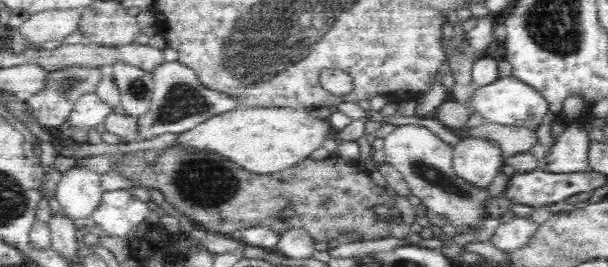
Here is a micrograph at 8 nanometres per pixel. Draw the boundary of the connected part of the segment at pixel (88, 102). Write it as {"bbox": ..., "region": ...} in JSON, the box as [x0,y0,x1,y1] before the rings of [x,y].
{"bbox":[66,91,111,132],"region":[[[93,91],[93,93],[85,93],[75,101],[66,121],[70,127],[87,132],[89,129],[102,128],[106,117],[111,112],[110,107]]]}

